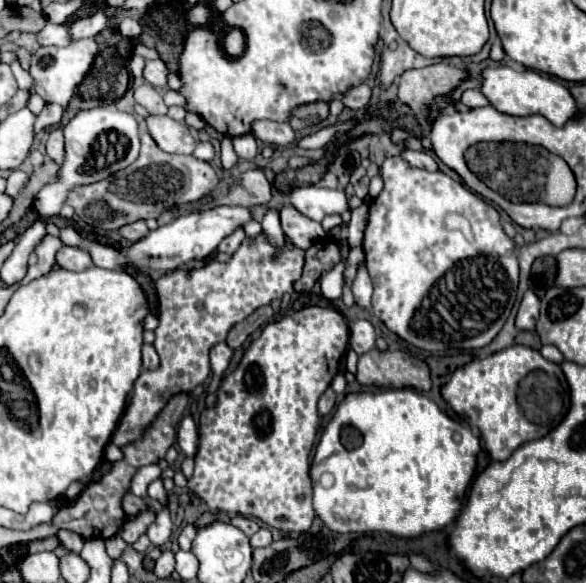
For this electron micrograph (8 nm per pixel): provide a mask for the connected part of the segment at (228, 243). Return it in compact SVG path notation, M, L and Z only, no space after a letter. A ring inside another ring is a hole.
M237 227L237 231L233 231L233 235L227 235L227 237L219 243L219 251L231 255L231 253L235 253L235 251L239 249L239 245L241 245L243 239L245 239L245 231L243 231L243 227Z

